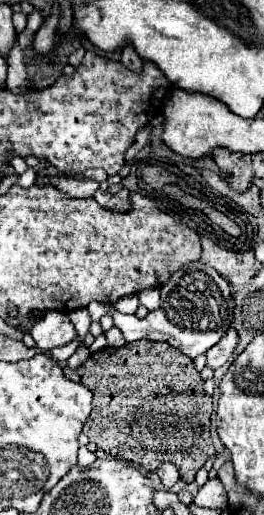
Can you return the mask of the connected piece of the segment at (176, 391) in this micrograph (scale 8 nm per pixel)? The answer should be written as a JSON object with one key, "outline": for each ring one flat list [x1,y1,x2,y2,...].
{"outline":[[140,339,134,343,126,343,120,349,106,347,98,353,92,353,86,363,76,369,64,367,64,375,70,381,86,385,94,393,94,409,84,425,84,433,104,453,136,463,138,467,152,473,162,463,174,463,186,483,192,483,196,471,206,463,206,459,216,455,214,443,210,439,212,397,204,393,204,381,196,371,192,359,182,355,180,351,172,351,166,341]]}

